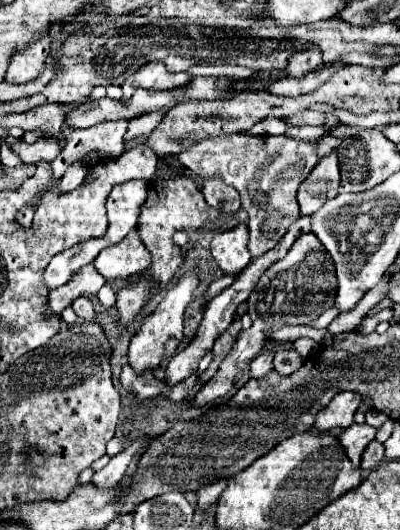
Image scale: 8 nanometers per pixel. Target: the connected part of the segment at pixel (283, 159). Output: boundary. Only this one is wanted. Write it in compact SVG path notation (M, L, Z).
M222 135L202 139L178 155L180 163L202 179L220 177L226 185L232 185L242 199L242 209L248 213L252 257L260 257L270 251L288 231L290 223L300 217L296 191L300 183L322 159L314 141L300 141L292 137L248 137L248 135Z

